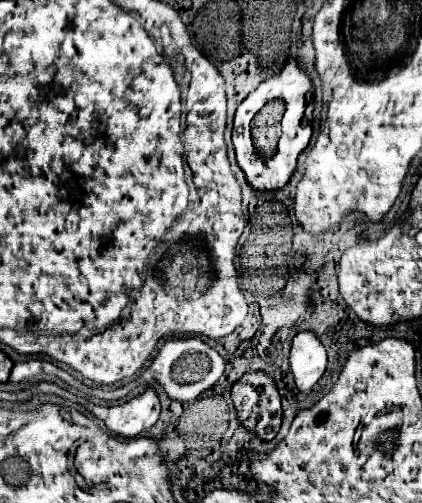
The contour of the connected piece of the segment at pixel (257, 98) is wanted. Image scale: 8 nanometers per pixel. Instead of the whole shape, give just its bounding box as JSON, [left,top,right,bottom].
[232,58,312,194]

